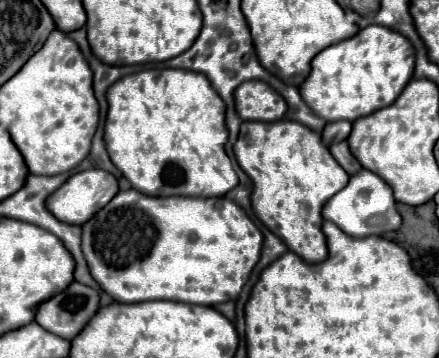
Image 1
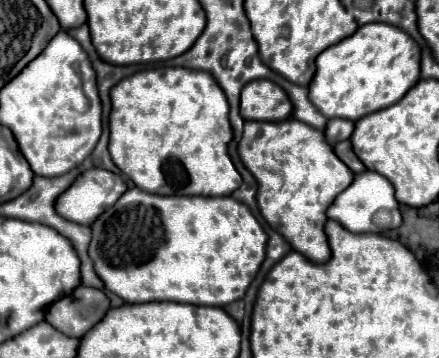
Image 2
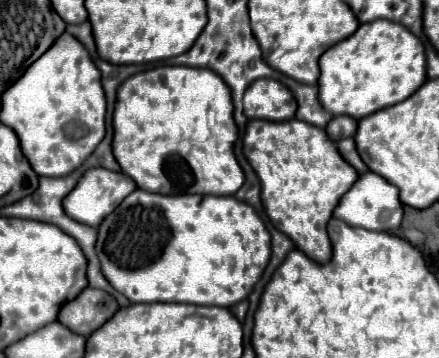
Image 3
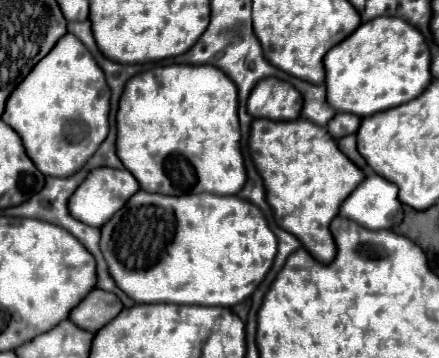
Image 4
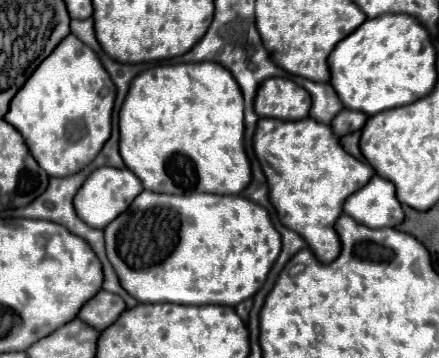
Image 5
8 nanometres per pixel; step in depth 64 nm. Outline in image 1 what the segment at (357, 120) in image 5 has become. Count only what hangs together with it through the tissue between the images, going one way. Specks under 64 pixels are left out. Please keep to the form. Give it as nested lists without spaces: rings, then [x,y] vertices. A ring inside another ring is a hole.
[[[338,120],[338,122],[328,122],[324,132],[322,132],[322,140],[326,146],[332,146],[336,142],[342,142],[350,136],[350,130],[352,130],[352,124],[346,122],[346,120]]]

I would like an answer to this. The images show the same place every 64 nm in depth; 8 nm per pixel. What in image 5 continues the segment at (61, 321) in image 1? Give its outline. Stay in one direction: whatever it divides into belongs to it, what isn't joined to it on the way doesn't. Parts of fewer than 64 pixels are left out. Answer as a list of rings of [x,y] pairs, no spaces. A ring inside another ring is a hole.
[[[100,290],[92,300],[88,300],[82,306],[78,318],[98,330],[104,330],[118,320],[118,316],[124,312],[124,308],[126,308],[124,300],[118,294]]]

